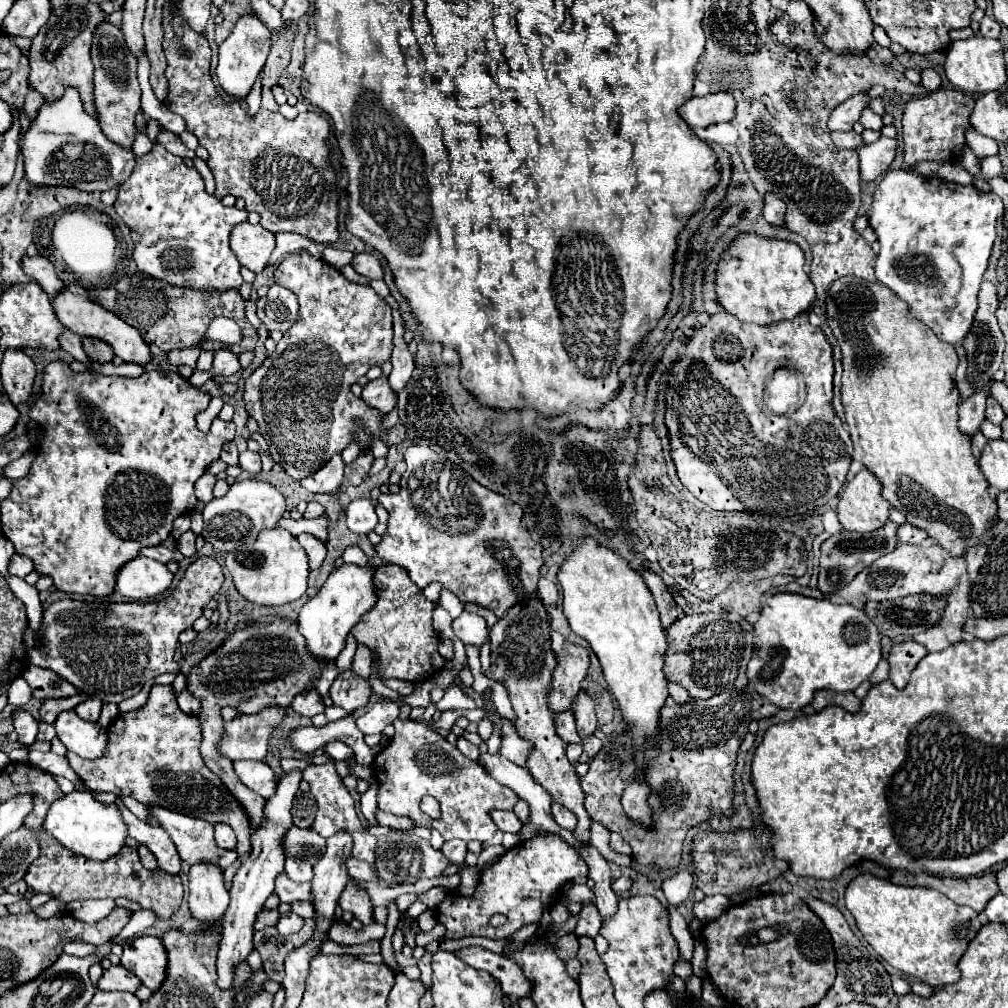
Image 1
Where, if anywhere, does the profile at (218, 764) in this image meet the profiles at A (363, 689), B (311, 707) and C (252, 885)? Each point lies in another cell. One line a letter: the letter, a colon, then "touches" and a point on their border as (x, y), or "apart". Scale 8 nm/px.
A: touches (332, 683)
B: touches (315, 690)
C: touches (263, 819)

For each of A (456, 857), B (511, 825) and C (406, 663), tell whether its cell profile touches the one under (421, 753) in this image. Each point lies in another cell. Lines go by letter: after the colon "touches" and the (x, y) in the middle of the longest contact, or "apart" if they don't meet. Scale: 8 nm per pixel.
A: touches (457, 838)
B: touches (492, 818)
C: apart

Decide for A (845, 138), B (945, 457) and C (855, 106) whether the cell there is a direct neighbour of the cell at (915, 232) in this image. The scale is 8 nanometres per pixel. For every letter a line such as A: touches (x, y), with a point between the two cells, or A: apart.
A: apart
B: touches (912, 314)
C: apart

